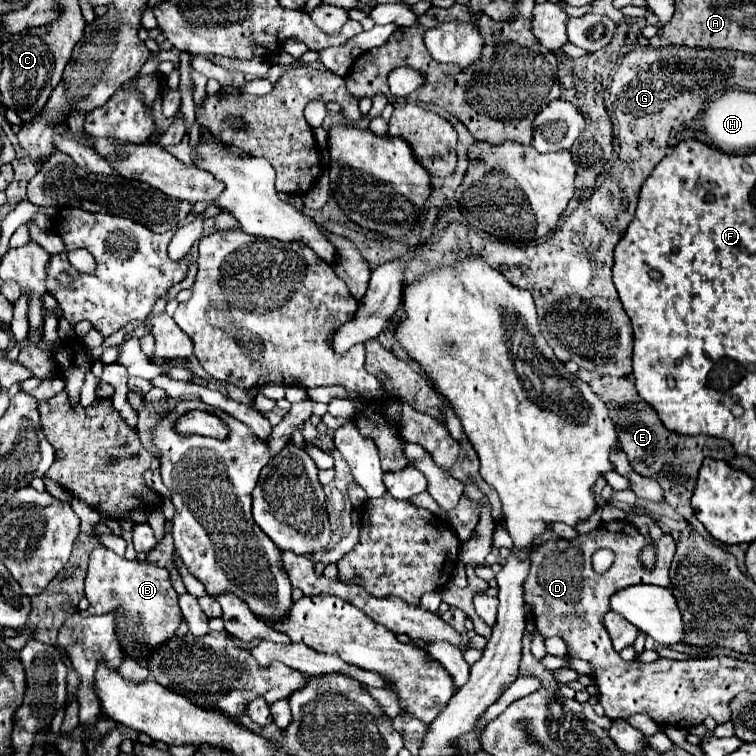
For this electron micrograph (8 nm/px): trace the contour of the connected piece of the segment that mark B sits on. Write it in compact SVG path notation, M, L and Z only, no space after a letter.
M98 546L92 550L88 560L88 572L86 572L86 598L90 600L90 614L106 614L114 612L116 608L124 608L126 614L118 616L118 638L122 644L122 650L126 654L132 654L136 662L146 666L146 654L150 654L150 648L166 642L174 636L174 632L180 626L180 606L178 606L178 594L172 588L170 576L166 568L152 566L148 562L138 560L126 560L112 550Z

